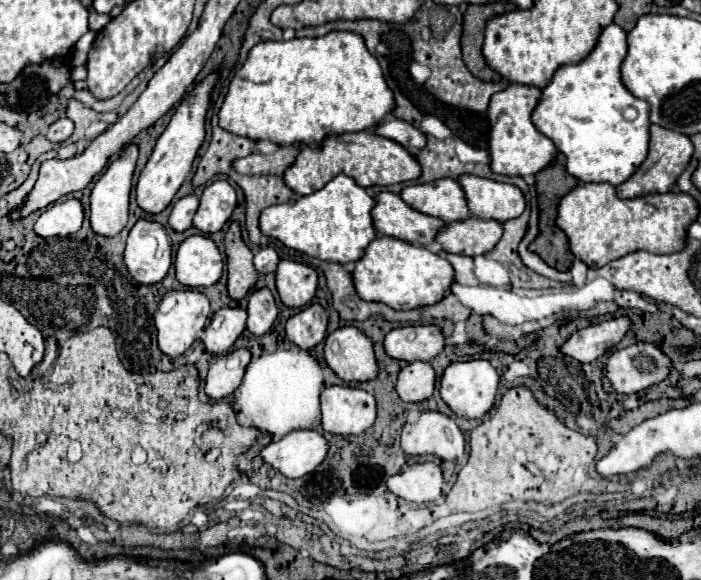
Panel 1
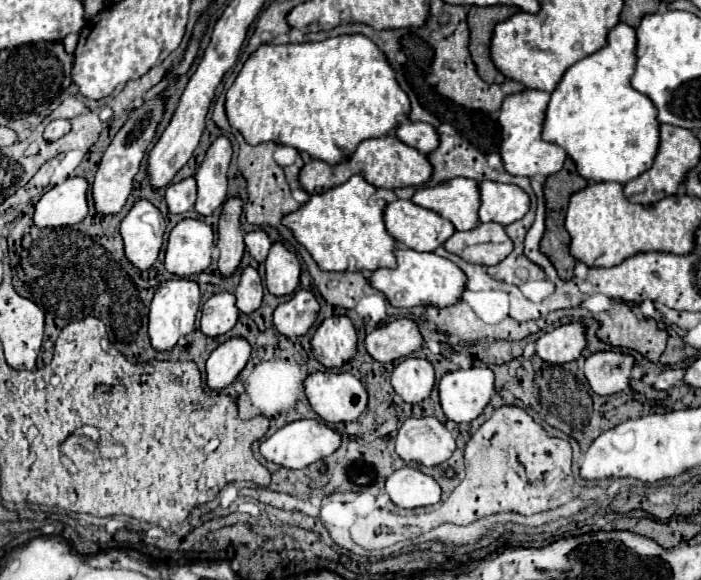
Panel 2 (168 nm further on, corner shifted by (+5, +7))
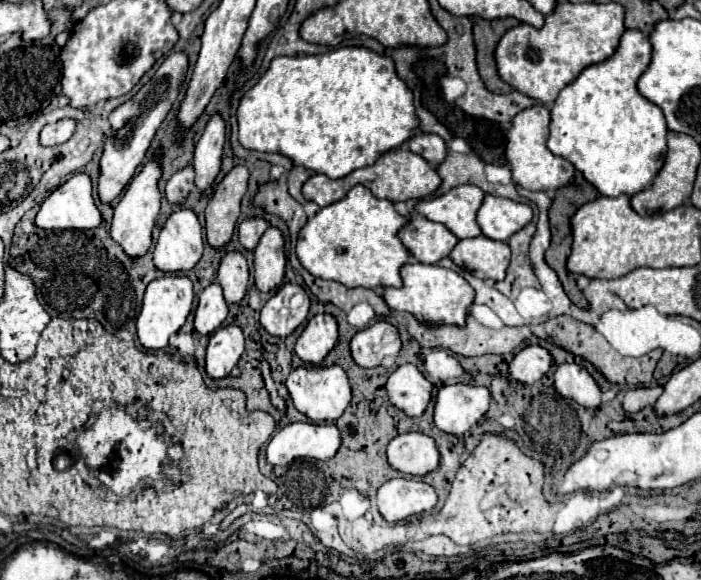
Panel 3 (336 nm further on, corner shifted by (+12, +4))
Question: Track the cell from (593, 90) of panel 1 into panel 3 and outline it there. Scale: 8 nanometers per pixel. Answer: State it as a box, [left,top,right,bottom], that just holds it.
[546,29,668,197]

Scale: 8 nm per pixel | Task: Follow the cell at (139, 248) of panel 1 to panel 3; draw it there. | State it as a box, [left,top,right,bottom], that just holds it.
[110,161,160,259]

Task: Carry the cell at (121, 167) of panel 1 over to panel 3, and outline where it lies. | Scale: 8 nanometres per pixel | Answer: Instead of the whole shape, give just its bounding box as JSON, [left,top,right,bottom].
[98,53,188,203]

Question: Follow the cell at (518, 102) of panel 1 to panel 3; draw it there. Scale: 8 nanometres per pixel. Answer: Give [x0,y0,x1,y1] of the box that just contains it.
[504,105,574,191]

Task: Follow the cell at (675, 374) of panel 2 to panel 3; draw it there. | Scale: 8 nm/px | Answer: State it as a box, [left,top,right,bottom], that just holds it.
[622,385,662,413]

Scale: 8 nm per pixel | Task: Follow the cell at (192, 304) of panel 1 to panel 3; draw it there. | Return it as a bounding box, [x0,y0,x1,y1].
[136,275,194,349]

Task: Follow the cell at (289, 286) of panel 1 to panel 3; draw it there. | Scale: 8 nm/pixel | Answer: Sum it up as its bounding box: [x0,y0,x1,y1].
[254,227,284,293]

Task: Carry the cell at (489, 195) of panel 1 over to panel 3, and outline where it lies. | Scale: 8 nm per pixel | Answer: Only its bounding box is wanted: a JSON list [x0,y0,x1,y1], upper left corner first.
[476,195,532,241]

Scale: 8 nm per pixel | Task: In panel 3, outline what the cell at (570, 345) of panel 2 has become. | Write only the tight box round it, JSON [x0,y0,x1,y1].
[510,345,552,383]

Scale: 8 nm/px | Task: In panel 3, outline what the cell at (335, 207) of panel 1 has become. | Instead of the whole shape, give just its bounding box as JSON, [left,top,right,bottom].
[296,185,410,287]

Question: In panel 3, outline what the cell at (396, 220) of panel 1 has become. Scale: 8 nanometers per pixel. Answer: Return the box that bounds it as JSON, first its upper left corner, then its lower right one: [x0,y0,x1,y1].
[398,215,458,263]

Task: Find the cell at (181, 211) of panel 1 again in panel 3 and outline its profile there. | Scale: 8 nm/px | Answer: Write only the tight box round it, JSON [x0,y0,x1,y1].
[164,167,194,205]

